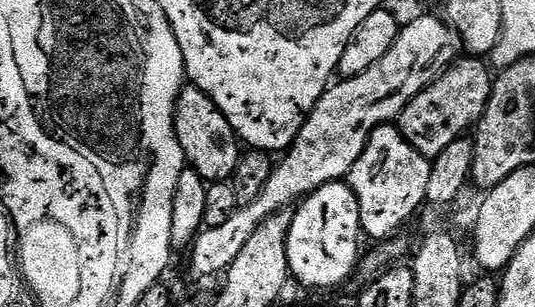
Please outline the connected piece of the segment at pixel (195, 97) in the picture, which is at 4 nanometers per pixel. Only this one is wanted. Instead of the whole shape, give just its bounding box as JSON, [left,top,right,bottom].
[176,87,242,183]

